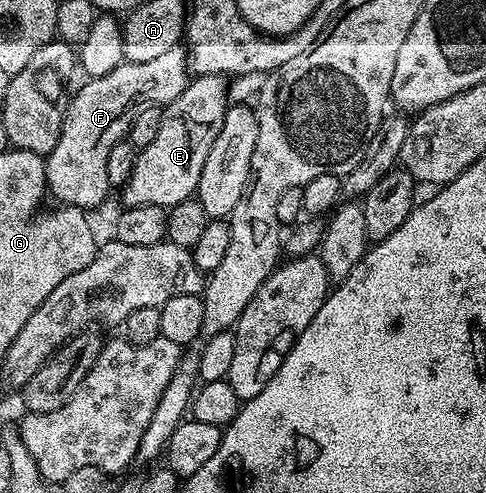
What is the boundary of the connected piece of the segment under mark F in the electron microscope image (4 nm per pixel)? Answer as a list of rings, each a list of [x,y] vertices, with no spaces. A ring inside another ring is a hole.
[[[182,46],[174,47],[153,61],[124,61],[117,65],[117,69],[113,69],[113,73],[105,73],[105,77],[96,79],[88,78],[86,82],[76,95],[74,92],[68,98],[61,137],[57,137],[57,145],[45,157],[50,198],[55,198],[56,204],[80,209],[97,207],[108,199],[112,188],[109,185],[109,172],[105,169],[109,165],[109,153],[113,150],[113,145],[124,142],[131,134],[129,113],[143,111],[146,107],[164,108],[177,97],[181,97],[189,82],[189,56]]]

